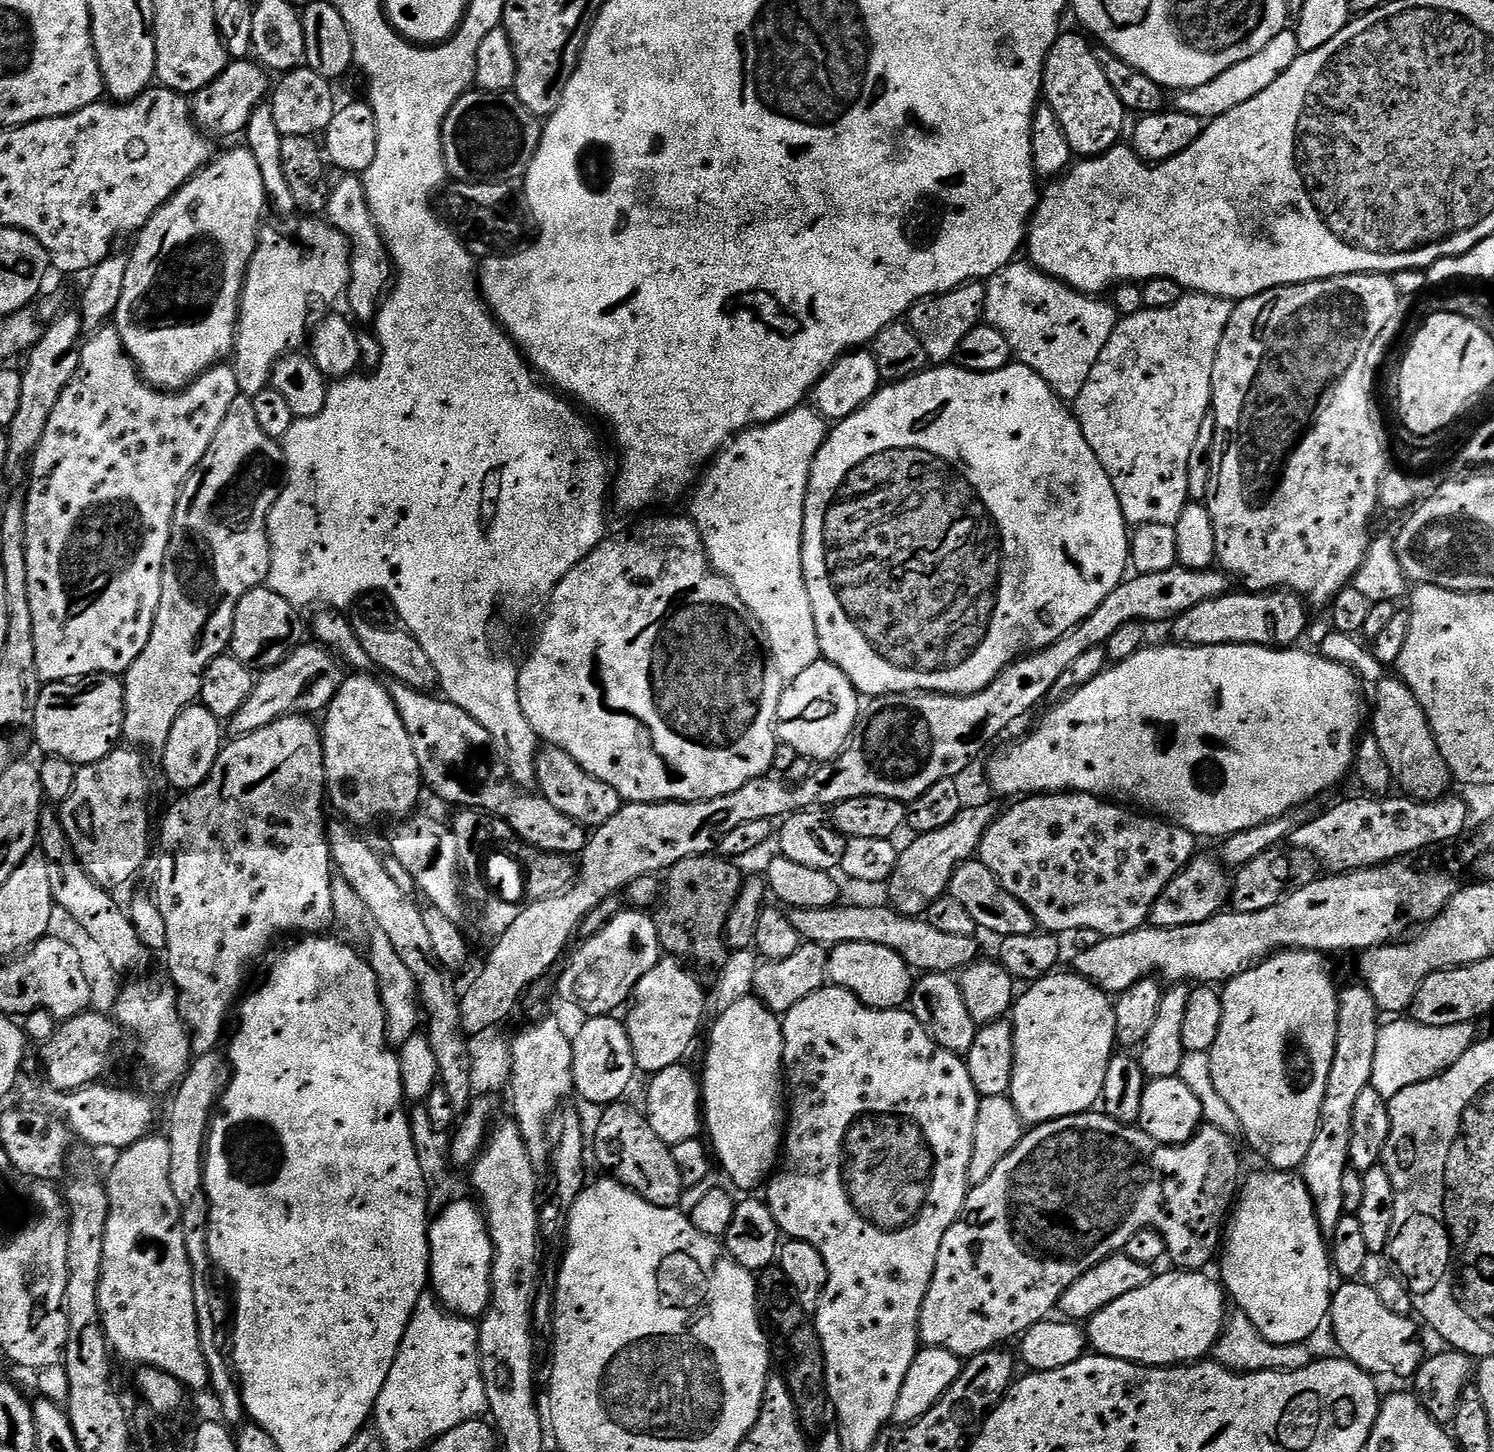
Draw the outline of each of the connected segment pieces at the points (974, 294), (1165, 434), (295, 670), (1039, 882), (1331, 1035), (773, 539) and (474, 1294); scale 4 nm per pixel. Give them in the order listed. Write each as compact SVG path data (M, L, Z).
M969 282L953 292L941 296L931 296L929 300L920 300L908 312L906 323L925 347L929 361L936 366L944 366L955 361L958 346L962 338L970 334L984 320L987 287L980 282Z
M1201 292L1186 294L1174 306L1166 310L1154 310L1144 308L1134 313L1132 316L1125 316L1117 319L1116 328L1110 334L1102 354L1098 354L1098 362L1094 362L1094 370L1090 370L1090 378L1086 378L1086 386L1082 386L1082 394L1074 401L1074 415L1080 424L1082 434L1086 442L1094 450L1098 462L1110 474L1110 482L1118 494L1118 502L1122 506L1122 514L1129 525L1139 526L1142 524L1170 524L1175 526L1178 518L1182 518L1184 508L1190 503L1188 496L1188 484L1190 488L1190 458L1194 446L1198 442L1198 434L1202 430L1202 422L1210 415L1212 407L1212 375L1214 374L1214 362L1216 361L1216 351L1224 337L1226 326L1232 317L1234 304L1231 300L1224 300L1220 296L1207 296Z
M301 642L278 666L263 669L255 677L250 698L246 698L242 710L227 721L227 735L245 736L262 726L270 726L283 716L310 716L316 714L312 712L325 711L344 679L341 669L341 663L331 651L312 642Z
M1089 792L1032 794L1027 798L1017 799L1013 804L1016 805L1005 813L1002 812L988 828L980 843L978 858L994 874L994 878L998 878L1000 885L1010 894L1014 894L1014 898L1018 898L1018 902L1022 902L1022 906L1026 906L1026 910L1030 910L1030 914L1034 914L1037 925L1045 932L1057 934L1064 930L1091 929L1096 930L1102 937L1106 937L1130 934L1134 930L1145 927L1152 915L1154 902L1158 902L1162 890L1166 890L1168 883L1194 859L1198 852L1196 849L1198 837L1180 824L1173 824L1167 819L1157 818L1152 814L1141 814L1139 811L1136 811L1137 813L1127 812L1126 809L1116 805L1119 803L1092 796Z
M1293 948L1283 952L1275 952L1266 960L1248 968L1242 974L1238 974L1233 980L1227 981L1222 988L1222 1026L1218 1030L1218 1038L1211 1050L1212 1073L1214 1074L1214 1086L1218 1086L1218 1094L1226 1098L1226 1103L1234 1114L1238 1114L1238 1122L1243 1139L1248 1139L1252 1148L1260 1147L1264 1156L1269 1160L1268 1164L1277 1170L1296 1170L1301 1167L1310 1154L1310 1146L1314 1146L1314 1134L1320 1125L1320 1111L1322 1110L1322 1098L1326 1094L1326 1082L1330 1078L1330 1066L1334 1062L1334 1050L1336 1049L1336 1035L1338 1034L1338 1014L1340 1002L1338 999L1338 987L1332 981L1332 976L1327 972L1328 964L1323 955L1318 952L1307 952L1302 948Z
M801 406L780 420L749 428L717 455L690 496L690 518L698 526L713 570L722 573L732 583L734 590L738 590L738 598L742 598L758 618L768 640L768 651L785 682L798 678L802 670L821 659L814 606L810 602L810 590L806 588L802 568L802 546L804 507L812 464L829 435L829 421L812 406Z
M453 1199L440 1216L428 1225L430 1288L437 1300L458 1316L479 1318L484 1315L492 1293L492 1239L488 1222L475 1199Z

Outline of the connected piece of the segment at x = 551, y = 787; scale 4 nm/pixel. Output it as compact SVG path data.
M547 746L541 747L536 754L536 781L539 795L546 797L557 810L562 810L566 818L581 824L586 830L601 828L622 806L618 790L614 786L606 786L606 782L598 782L566 750L558 750Z

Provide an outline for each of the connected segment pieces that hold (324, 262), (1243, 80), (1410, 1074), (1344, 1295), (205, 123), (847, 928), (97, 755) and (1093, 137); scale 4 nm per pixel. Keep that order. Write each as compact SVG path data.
M304 218L304 221L300 224L300 229L297 230L296 236L300 241L291 240L288 236L283 236L276 228L265 227L261 231L257 241L254 254L250 258L250 266L246 270L244 275L244 289L240 295L240 318L236 325L236 347L234 349L234 367L236 370L236 377L238 378L238 386L240 387L243 395L251 398L256 396L263 388L269 387L272 378L272 367L279 362L283 356L288 355L290 352L295 352L301 346L300 343L307 341L310 336L310 323L308 324L308 311L312 308L312 299L316 300L336 300L345 295L348 290L348 279L350 278L350 262L352 261L352 255L348 249L348 243L346 238L338 230L334 230L332 225L327 222L321 222L316 218Z
M1295 31L1279 32L1270 42L1270 46L1266 46L1266 50L1258 50L1254 58L1246 58L1246 62L1238 62L1238 66L1230 66L1230 70L1226 70L1218 78L1208 82L1206 86L1183 89L1182 110L1186 114L1196 116L1201 122L1214 121L1222 114L1234 110L1234 106L1242 106L1250 102L1250 98L1262 94L1262 90L1266 90L1266 86L1276 81L1299 55L1301 55L1300 43Z
M1392 1018L1392 1020L1383 1025L1378 1034L1378 1046L1374 1046L1374 1070L1372 1071L1372 1083L1370 1085L1374 1090L1378 1090L1378 1094L1382 1094L1388 1101L1391 1101L1399 1094L1413 1088L1416 1084L1426 1084L1430 1078L1445 1072L1450 1066L1454 1066L1454 1062L1458 1062L1458 1058L1462 1058L1462 1054L1466 1054L1466 1050L1477 1043L1475 1023L1471 1024L1455 1024L1454 1026L1426 1026L1425 1024L1417 1024L1412 1018Z
M1344 1282L1332 1293L1332 1307L1330 1313L1330 1327L1336 1335L1336 1344L1343 1355L1352 1360L1364 1372L1371 1372L1373 1377L1388 1376L1391 1372L1401 1372L1408 1378L1415 1377L1416 1371L1426 1359L1424 1343L1421 1340L1421 1329L1416 1329L1417 1321L1411 1315L1399 1316L1389 1307L1382 1304L1375 1287L1361 1282Z
M233 59L202 90L198 90L191 97L192 118L196 121L197 128L209 137L216 136L236 136L245 131L250 122L250 114L259 104L265 103L266 97L270 92L270 80L268 84L269 73L255 59Z
M841 902L835 908L793 908L790 915L794 930L798 930L807 943L835 946L850 942L874 942L874 946L894 950L894 954L901 956L909 968L920 974L956 974L976 963L981 955L976 936L961 938L955 934L942 934L942 930L930 926L927 919L904 916L891 906L883 907L871 908L868 904Z
M83 676L81 680L63 680L62 682L54 682L53 684L45 683L40 690L38 698L38 706L36 707L36 738L35 747L41 748L41 753L57 756L58 758L66 758L72 764L83 766L93 764L102 759L106 754L110 754L113 748L121 743L122 733L124 730L124 686L117 677L114 676Z
M1065 31L1054 42L1044 67L1043 95L1046 97L1047 107L1052 108L1054 114L1058 114L1060 128L1066 134L1066 142L1070 142L1073 153L1080 158L1091 158L1101 156L1103 152L1108 152L1121 143L1120 135L1124 132L1126 109L1118 94L1114 94L1114 86L1110 86L1110 78L1106 78L1099 55L1094 48L1092 52L1091 46L1087 44L1089 41L1083 35L1080 36Z

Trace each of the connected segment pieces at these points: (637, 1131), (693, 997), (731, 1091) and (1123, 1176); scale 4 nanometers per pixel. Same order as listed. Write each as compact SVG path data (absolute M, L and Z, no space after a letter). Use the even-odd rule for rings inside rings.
M628 1102L609 1104L601 1112L604 1113L596 1124L596 1133L590 1136L590 1152L596 1155L597 1162L608 1171L605 1173L654 1206L679 1208L685 1192L682 1174L678 1174L670 1145L654 1134L647 1115L641 1109L639 1112L631 1108Z
M661 958L654 970L650 970L650 974L646 974L646 978L642 978L642 982L638 982L632 991L631 1001L626 1008L626 1027L630 1046L634 1050L634 1062L641 1073L655 1074L666 1070L681 1063L685 1059L683 1056L691 1050L700 1032L700 1023L704 1020L704 988L696 981L695 975L695 971L689 970L675 958Z
M755 998L734 1002L734 1006L723 1009L719 1015L708 1044L704 1076L702 1072L702 1116L706 1121L706 1136L708 1132L711 1151L727 1179L729 1176L740 1188L756 1188L760 1183L761 1187L773 1175L782 1156L782 1133L786 1128L786 1088L782 1083L784 1026L777 1013Z
M1089 1110L1077 1116L1067 1116L1051 1120L1045 1124L1037 1124L1031 1130L1025 1131L1023 1138L994 1166L994 1170L981 1184L972 1184L968 1189L968 1197L964 1203L962 1214L946 1230L946 1238L942 1238L942 1246L938 1250L938 1262L934 1266L934 1278L930 1282L930 1290L926 1290L926 1298L922 1302L920 1315L920 1338L927 1347L950 1350L955 1356L967 1358L977 1356L991 1348L1007 1345L1007 1340L1015 1341L1023 1337L1038 1322L1049 1319L1057 1311L1062 1294L1082 1278L1098 1262L1110 1258L1115 1252L1123 1252L1125 1246L1143 1228L1155 1228L1164 1235L1168 1247L1166 1256L1173 1260L1180 1270L1204 1270L1212 1259L1217 1259L1222 1248L1222 1237L1226 1232L1226 1221L1234 1208L1238 1189L1242 1184L1240 1176L1240 1152L1236 1149L1237 1141L1227 1136L1222 1130L1211 1126L1201 1126L1196 1134L1184 1144L1163 1144L1155 1141L1150 1134L1139 1126L1119 1124L1114 1118L1104 1115L1100 1110Z

